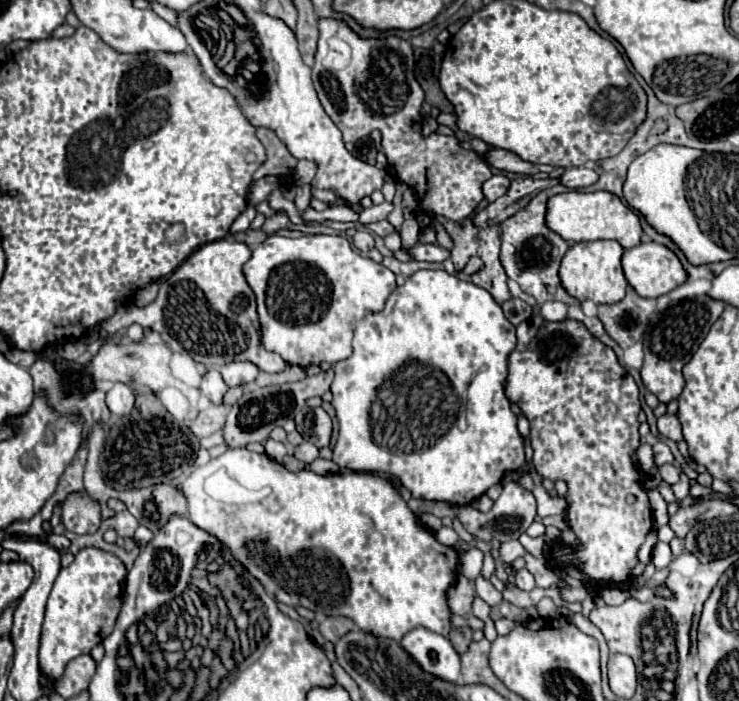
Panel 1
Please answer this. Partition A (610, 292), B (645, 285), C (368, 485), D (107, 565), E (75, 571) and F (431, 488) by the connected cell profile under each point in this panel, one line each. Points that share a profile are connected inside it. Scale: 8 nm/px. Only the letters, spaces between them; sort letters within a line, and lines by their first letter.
A
B
C
D E
F

